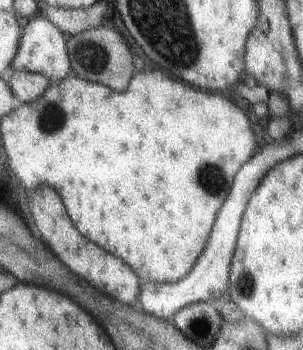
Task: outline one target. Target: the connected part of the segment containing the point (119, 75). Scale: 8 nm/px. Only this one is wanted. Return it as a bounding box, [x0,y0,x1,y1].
[68,24,138,93]

